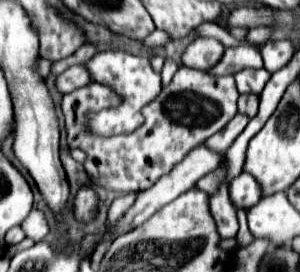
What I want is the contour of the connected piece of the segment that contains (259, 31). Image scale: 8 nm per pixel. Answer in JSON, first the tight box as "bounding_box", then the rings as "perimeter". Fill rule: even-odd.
{"bounding_box":[248,27,272,45],"perimeter":[[[254,27],[248,31],[248,41],[254,41],[258,45],[264,45],[268,39],[272,37],[272,29],[270,27]]]}

